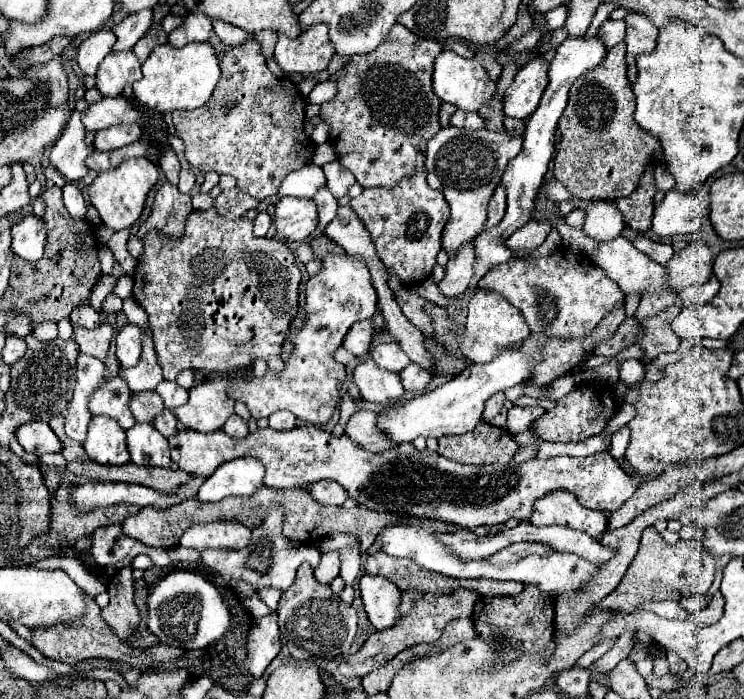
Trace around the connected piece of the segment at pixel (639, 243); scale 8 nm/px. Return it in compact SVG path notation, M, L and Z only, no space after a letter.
M642 234L634 240L634 246L636 246L638 250L642 250L646 256L650 256L650 258L652 258L654 262L658 262L658 264L666 264L666 262L672 258L672 254L674 254L674 250L672 250L670 244L654 242L654 240L650 240L650 238L642 236Z

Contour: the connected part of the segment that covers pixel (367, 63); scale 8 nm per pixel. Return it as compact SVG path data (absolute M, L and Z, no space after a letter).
M394 24L388 38L368 54L352 56L346 64L346 74L338 78L338 96L322 104L320 116L330 126L330 138L338 152L338 160L348 168L362 188L396 186L402 178L414 176L426 160L426 144L440 130L438 112L442 100L432 92L432 64L442 52L442 44L428 38L418 38L402 24Z

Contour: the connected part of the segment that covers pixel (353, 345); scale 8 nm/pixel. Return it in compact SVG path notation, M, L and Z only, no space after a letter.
M362 320L352 324L352 328L348 330L348 336L344 338L344 348L354 354L354 356L364 356L370 348L370 340L372 340L374 328L370 324L370 320Z

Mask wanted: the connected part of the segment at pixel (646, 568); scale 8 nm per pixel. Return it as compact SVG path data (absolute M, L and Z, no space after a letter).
M654 526L646 528L642 532L642 544L628 566L622 582L618 588L604 598L596 608L598 610L618 610L618 612L634 612L646 602L660 602L660 600L680 600L688 598L690 594L706 594L716 578L716 568L726 566L726 556L712 556L710 552L704 552L704 544L700 538L692 540L680 540L678 544L670 546L664 542L664 538L656 532Z

